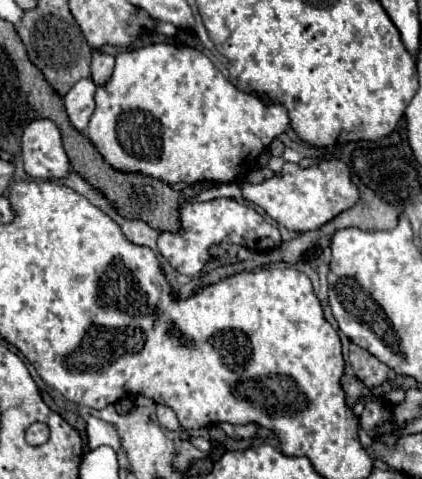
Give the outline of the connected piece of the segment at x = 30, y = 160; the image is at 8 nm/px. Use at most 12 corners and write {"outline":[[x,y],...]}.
{"outline":[[54,122],[22,134],[30,176],[66,178],[70,162]]}

